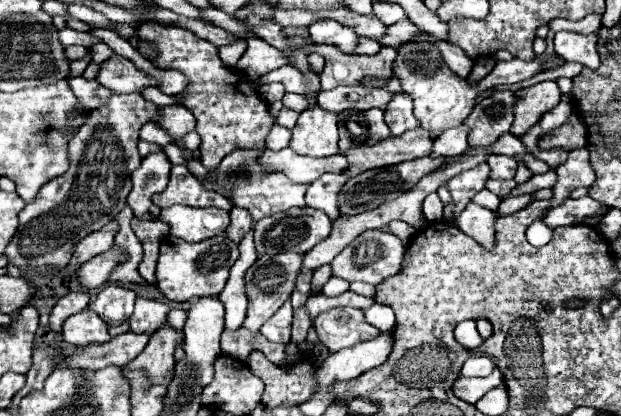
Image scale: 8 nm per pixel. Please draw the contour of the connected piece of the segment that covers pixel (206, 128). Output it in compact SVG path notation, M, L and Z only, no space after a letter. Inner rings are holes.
M154 22L152 24L142 24L138 28L138 38L144 40L144 42L152 42L152 44L156 44L160 48L158 56L152 60L154 66L164 68L164 70L166 68L180 70L190 80L190 86L182 92L182 104L188 110L192 110L194 116L196 116L196 120L198 120L196 132L202 138L202 144L198 148L198 152L200 152L200 162L208 170L218 168L220 160L224 156L228 156L230 152L234 152L234 150L240 150L240 148L244 148L244 150L264 150L266 148L264 140L266 140L266 134L270 132L270 128L274 124L272 122L272 116L270 116L270 110L268 110L266 102L254 90L244 92L244 88L250 88L250 86L246 86L246 82L242 82L242 76L238 72L234 72L234 70L230 70L230 68L226 68L222 64L222 60L216 54L216 46L208 44L206 40L196 38L192 32L188 32L184 28L178 28L178 26L162 26L162 24L154 24Z

